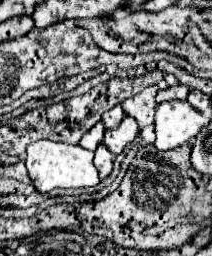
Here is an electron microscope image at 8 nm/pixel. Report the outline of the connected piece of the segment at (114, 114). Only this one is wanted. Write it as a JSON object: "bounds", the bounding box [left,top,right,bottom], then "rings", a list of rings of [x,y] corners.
{"bounds":[103,105,123,129],"rings":[[[121,105],[113,111],[107,111],[105,115],[103,115],[103,125],[105,125],[105,129],[117,129],[119,127],[119,123],[121,123],[121,119],[123,119],[123,109],[121,109]]]}

